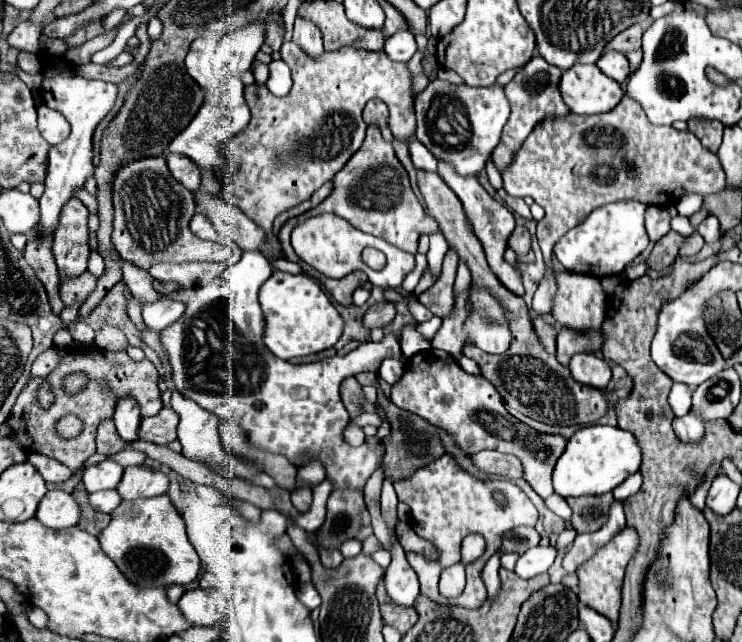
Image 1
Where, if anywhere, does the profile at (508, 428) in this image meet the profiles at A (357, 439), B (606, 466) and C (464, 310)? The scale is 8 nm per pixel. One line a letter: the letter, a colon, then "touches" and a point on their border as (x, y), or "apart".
A: apart
B: touches (555, 465)
C: touches (445, 352)

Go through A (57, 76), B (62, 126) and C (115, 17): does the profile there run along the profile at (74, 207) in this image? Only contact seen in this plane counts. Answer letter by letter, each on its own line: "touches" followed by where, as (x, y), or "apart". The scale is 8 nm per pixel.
A: touches (61, 213)
B: apart
C: apart

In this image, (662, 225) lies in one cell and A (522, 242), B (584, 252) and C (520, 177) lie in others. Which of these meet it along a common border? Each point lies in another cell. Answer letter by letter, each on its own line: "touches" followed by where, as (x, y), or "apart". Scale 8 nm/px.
A: apart
B: touches (644, 224)
C: touches (657, 206)

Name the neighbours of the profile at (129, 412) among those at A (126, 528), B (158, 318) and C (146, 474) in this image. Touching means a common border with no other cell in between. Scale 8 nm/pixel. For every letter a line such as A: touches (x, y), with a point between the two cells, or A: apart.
A: apart
B: apart
C: apart

